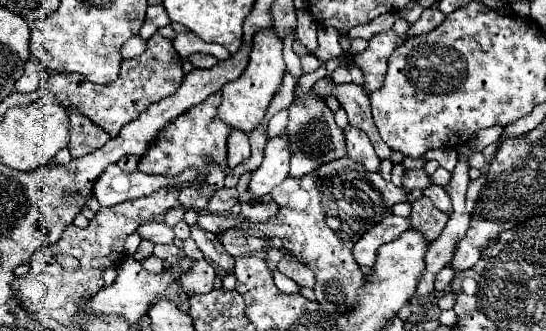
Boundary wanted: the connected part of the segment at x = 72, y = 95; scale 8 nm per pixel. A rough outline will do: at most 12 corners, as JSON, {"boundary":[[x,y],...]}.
{"boundary":[[154,33],[110,85],[54,73],[40,85],[110,137],[178,91],[182,61]]}

